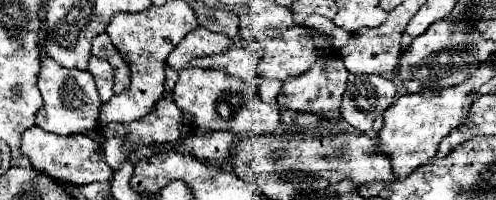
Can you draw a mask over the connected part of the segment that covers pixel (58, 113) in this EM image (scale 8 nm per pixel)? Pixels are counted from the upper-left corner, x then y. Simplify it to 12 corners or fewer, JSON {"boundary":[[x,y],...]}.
{"boundary":[[41,57],[37,127],[97,127],[101,99],[87,71]]}

